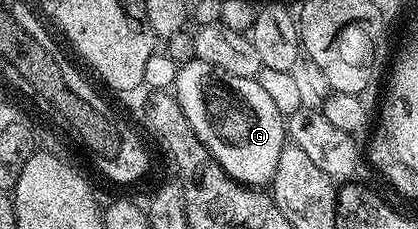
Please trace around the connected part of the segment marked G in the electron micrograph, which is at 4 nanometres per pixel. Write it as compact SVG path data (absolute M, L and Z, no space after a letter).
M194 59L178 68L175 90L178 101L184 105L187 122L227 175L245 186L265 187L272 182L279 155L287 143L287 121L256 79L231 75L231 71L223 71L223 67Z

